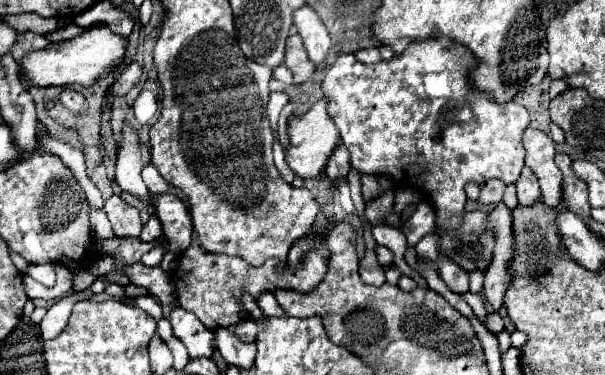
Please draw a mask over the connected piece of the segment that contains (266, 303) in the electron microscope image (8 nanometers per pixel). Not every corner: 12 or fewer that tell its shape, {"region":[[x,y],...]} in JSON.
{"region":[[271,293],[259,301],[259,307],[269,317],[289,317],[279,307]]}

